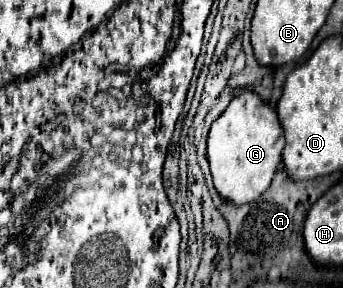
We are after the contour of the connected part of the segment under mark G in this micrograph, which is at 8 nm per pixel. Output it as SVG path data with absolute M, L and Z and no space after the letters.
M254 91L238 93L208 133L208 163L216 191L236 205L252 203L268 187L282 161L284 131L276 111Z

